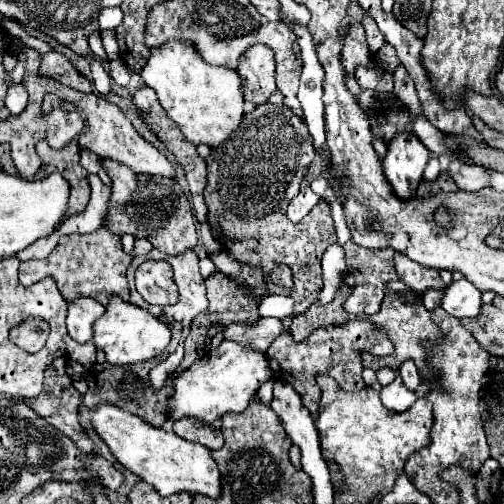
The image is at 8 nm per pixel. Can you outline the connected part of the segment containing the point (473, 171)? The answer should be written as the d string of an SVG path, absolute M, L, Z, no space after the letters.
M452 161L448 165L448 173L454 177L456 185L466 191L480 191L490 185L490 171L478 165L466 165L460 161Z

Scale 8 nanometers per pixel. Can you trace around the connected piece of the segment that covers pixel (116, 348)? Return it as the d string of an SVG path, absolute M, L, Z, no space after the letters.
M114 297L106 305L104 315L94 321L94 339L92 341L94 341L96 349L102 349L106 353L108 363L126 365L126 363L138 363L138 361L160 355L166 349L166 345L170 343L170 329L166 323L158 321L148 311Z

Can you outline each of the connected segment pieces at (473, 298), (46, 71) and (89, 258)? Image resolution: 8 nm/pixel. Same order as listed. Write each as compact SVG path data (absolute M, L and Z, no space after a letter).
M460 279L446 287L446 293L444 293L444 299L440 305L448 315L454 315L458 319L476 317L480 313L480 305L482 305L480 297L482 297L482 293L470 281Z
M50 51L46 55L42 55L42 67L40 67L40 75L44 77L52 77L52 79L58 79L60 83L76 89L76 91L82 91L82 93L90 93L94 87L94 83L80 75L74 65L70 63L68 57L64 57L62 53L56 53L56 51Z
M100 227L94 233L86 233L86 235L74 233L74 235L60 237L58 245L54 247L54 251L50 253L48 259L42 259L42 261L32 259L32 261L20 263L20 283L32 285L44 277L52 277L66 301L76 299L78 295L92 297L92 299L100 301L102 305L106 305L112 295L118 295L124 301L128 301L126 269L128 269L130 261L132 261L132 257L128 257L122 251L120 237L110 233L108 229Z

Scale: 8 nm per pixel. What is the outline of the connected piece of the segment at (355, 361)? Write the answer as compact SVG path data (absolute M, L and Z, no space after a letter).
M352 321L342 327L322 327L316 329L308 339L296 343L290 335L280 335L270 345L266 357L270 361L270 369L274 377L290 383L298 395L302 397L302 405L316 417L316 405L320 397L320 389L314 381L316 373L328 373L338 381L338 385L346 391L358 391L364 387L362 381L363 366L360 363L360 353L366 349L366 345L374 345L374 355L386 356L392 353L392 343L388 341L382 331L372 329L370 323L364 321Z

